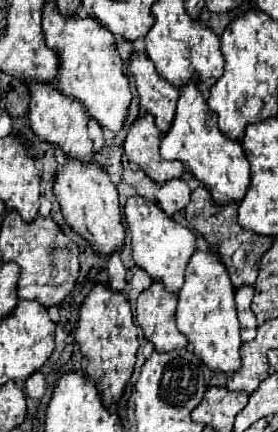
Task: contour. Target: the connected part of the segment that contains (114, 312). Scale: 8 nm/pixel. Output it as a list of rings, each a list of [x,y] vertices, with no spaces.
[[[95,284],[79,308],[75,340],[81,348],[81,354],[89,360],[85,374],[93,378],[101,390],[103,404],[113,406],[121,398],[123,388],[131,378],[131,372],[135,368],[135,354],[139,348],[137,326],[127,296],[107,284]]]

